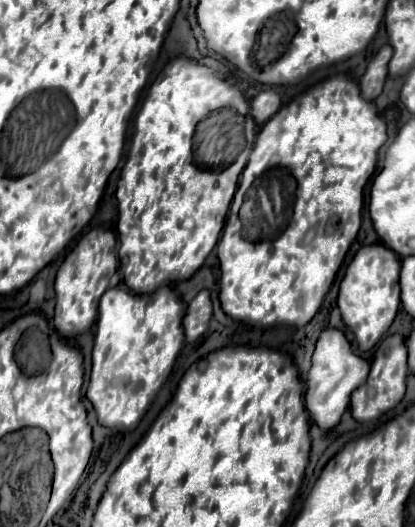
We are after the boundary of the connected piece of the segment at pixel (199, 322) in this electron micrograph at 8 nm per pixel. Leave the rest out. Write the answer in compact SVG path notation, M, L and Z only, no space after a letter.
M203 289L195 295L195 299L187 305L185 311L185 319L183 319L183 327L185 327L185 337L187 341L195 341L197 337L201 337L211 321L211 299L209 299L209 291Z

